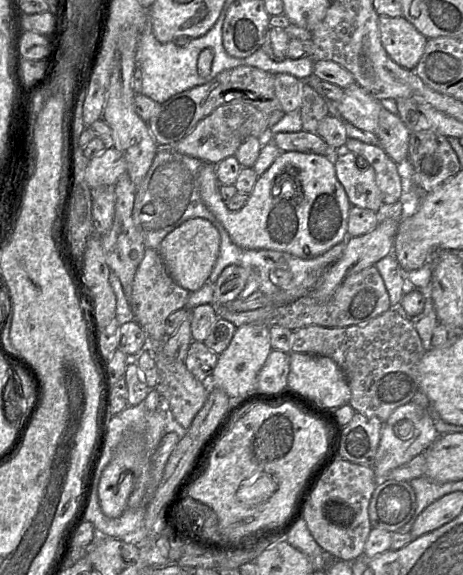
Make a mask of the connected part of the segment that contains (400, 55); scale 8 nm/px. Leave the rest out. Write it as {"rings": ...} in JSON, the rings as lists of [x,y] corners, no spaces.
{"rings":[[[379,16],[381,43],[388,56],[399,66],[414,70],[428,39],[403,16]]]}

